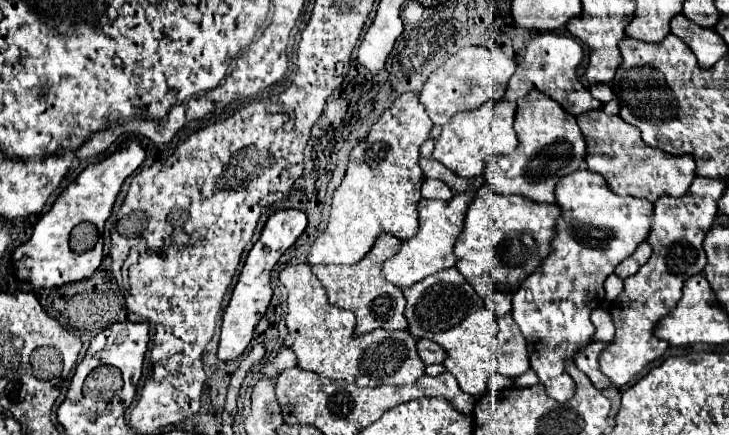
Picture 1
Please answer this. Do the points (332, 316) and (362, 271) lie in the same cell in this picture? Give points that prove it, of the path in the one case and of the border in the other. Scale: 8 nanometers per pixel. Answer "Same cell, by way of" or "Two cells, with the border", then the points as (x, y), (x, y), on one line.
Two cells, with the border (313, 274), (318, 277), (324, 289), (326, 289), (328, 301), (334, 307), (354, 313), (354, 334), (360, 336), (369, 333)

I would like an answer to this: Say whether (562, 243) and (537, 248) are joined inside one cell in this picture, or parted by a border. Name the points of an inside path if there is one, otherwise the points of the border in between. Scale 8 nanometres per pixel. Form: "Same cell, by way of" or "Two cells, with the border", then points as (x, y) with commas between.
Two cells, with the border (537, 268), (551, 253), (551, 242), (555, 237), (554, 225), (556, 225)

